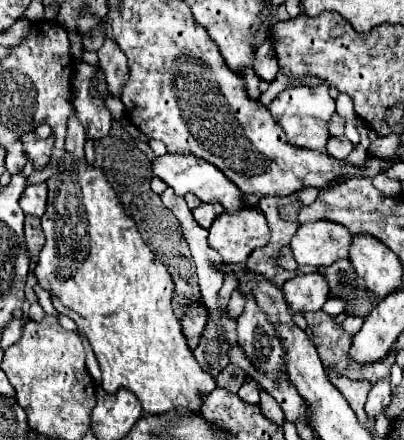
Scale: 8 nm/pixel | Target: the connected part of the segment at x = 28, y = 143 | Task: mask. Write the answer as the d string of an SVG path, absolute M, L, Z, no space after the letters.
M26 133L24 137L24 149L28 149L28 157L34 163L36 169L44 167L50 159L50 149L52 149L52 135L48 139L38 139L34 133Z

